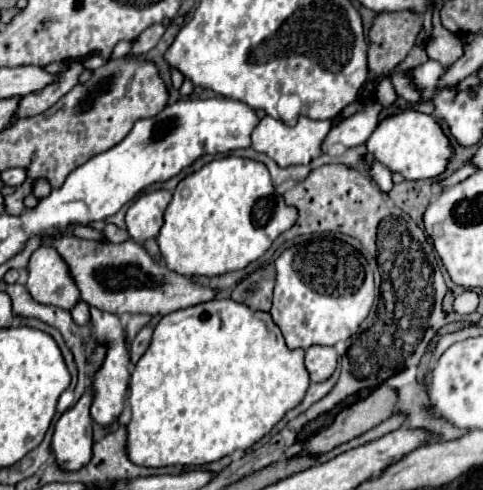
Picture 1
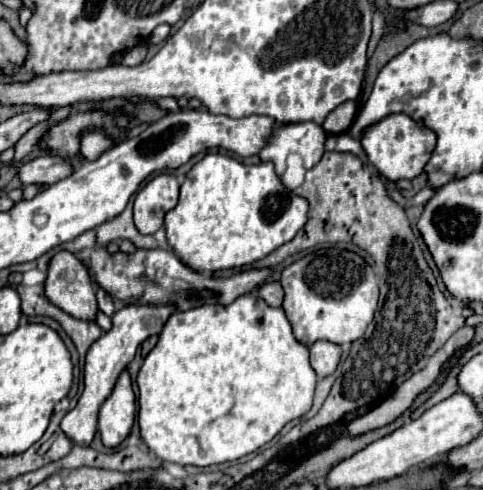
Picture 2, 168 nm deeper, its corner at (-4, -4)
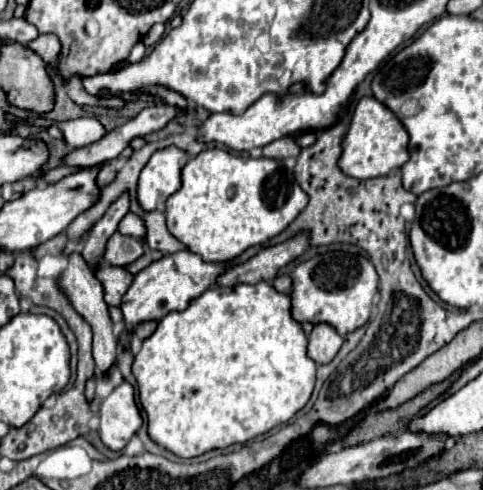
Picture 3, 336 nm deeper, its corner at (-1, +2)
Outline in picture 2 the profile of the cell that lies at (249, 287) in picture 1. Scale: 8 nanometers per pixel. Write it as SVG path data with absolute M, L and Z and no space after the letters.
M267 281L261 287L257 287L257 297L263 299L271 307L281 307L283 303L283 287L279 281Z

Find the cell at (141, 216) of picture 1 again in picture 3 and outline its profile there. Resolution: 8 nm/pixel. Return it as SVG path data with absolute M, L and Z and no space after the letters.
M174 145L158 149L150 157L138 181L138 201L146 211L156 209L160 201L166 201L180 189L180 171L186 161L188 155Z

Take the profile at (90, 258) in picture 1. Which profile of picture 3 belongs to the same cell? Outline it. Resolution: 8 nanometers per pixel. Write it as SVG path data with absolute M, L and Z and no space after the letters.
M300 231L284 243L264 247L246 263L232 267L226 275L218 279L218 285L238 285L238 283L258 283L258 281L272 281L280 267L288 265L296 257L300 257L310 247L308 233Z

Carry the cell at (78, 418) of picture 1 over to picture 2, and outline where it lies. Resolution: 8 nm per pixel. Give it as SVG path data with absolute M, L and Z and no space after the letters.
M127 305L123 309L119 309L111 321L113 327L101 335L91 349L87 351L87 361L85 361L85 369L83 369L83 377L85 377L85 389L75 405L75 409L71 409L63 421L61 421L61 429L67 435L67 439L75 445L83 445L89 447L89 443L95 437L97 431L97 413L101 403L111 395L115 379L119 377L119 373L129 365L129 361L133 359L137 347L151 335L161 333L165 321L169 319L171 313L175 313L177 309L171 305L163 305L163 307L151 307L151 305Z

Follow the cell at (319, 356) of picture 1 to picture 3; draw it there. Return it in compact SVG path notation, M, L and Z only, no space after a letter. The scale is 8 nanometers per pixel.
M328 323L314 325L312 333L308 335L308 357L314 359L318 365L330 363L342 347L342 337L338 331Z

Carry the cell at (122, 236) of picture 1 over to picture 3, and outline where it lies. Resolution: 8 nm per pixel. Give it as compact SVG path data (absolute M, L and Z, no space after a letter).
M116 231L106 243L104 261L108 261L110 265L124 267L134 263L142 253L144 253L144 243L140 239L134 239Z

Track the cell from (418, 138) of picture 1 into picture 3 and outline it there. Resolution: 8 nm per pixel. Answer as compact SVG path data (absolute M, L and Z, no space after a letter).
M362 97L352 113L350 127L342 139L342 153L338 167L342 173L356 179L372 179L388 175L392 169L398 169L408 161L408 133L400 125L398 117L374 97Z

